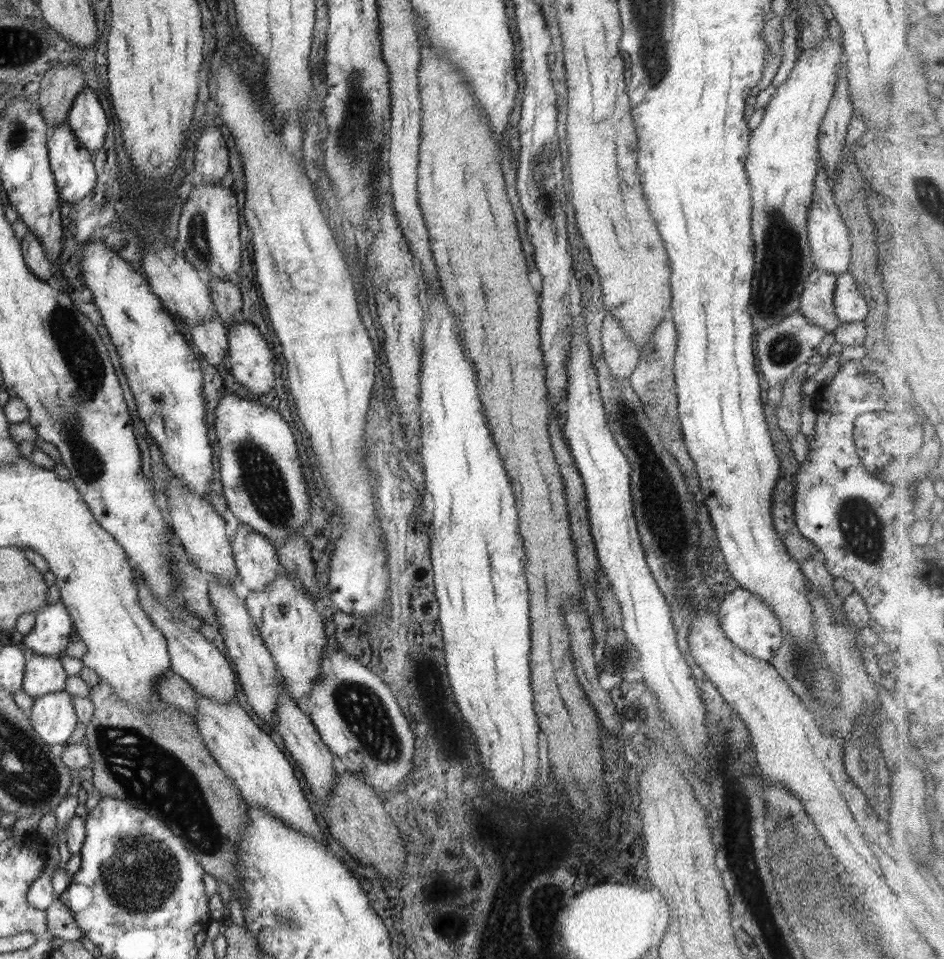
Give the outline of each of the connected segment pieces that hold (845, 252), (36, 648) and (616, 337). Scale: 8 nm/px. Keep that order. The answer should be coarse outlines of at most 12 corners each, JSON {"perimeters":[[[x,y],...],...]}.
{"perimeters":[[[821,162],[807,212],[815,268],[850,266],[851,242]],[[58,601],[23,635],[34,654],[60,658],[75,633]],[[607,313],[603,358],[612,376],[627,379],[639,364],[639,346]]]}

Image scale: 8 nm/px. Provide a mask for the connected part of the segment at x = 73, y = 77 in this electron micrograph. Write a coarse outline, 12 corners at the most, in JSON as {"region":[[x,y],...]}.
{"region":[[74,63],[43,76],[37,104],[52,129],[67,118],[85,85]]}

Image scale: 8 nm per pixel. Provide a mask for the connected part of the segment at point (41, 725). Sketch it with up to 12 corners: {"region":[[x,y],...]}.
{"region":[[68,691],[35,699],[34,732],[51,746],[68,743],[76,707]]}

